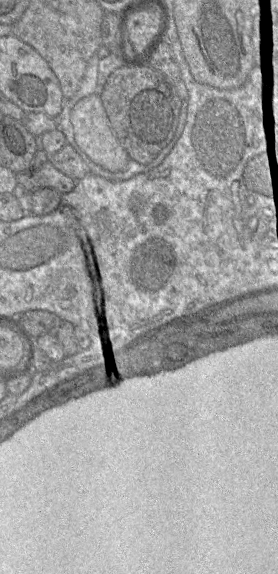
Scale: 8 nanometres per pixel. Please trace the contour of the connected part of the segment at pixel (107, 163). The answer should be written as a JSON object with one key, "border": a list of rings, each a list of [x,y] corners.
{"border":[[[100,94],[81,98],[72,109],[71,123],[76,143],[93,162],[110,172],[122,171],[126,167],[130,158],[111,128]]]}

